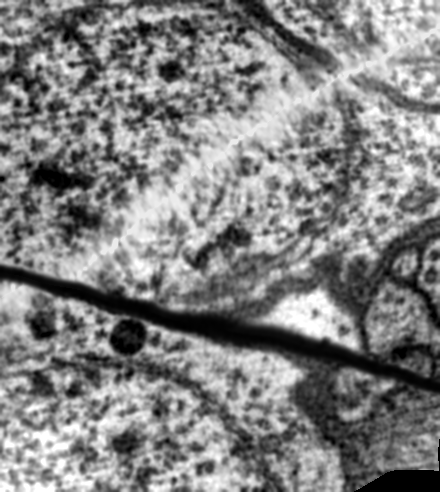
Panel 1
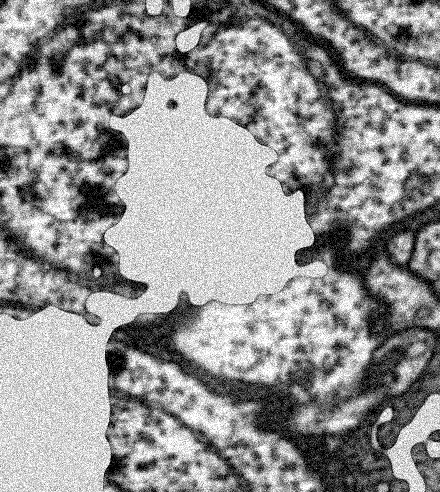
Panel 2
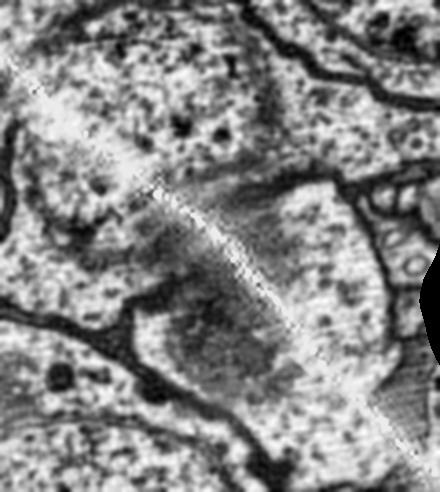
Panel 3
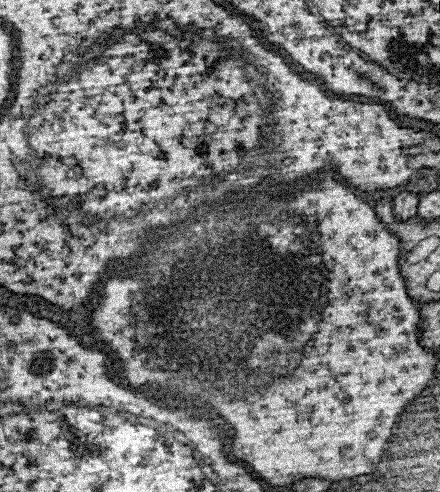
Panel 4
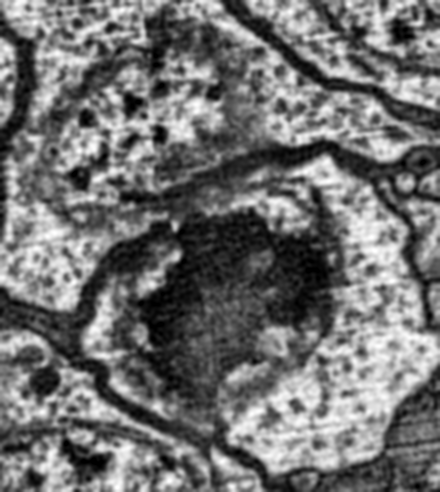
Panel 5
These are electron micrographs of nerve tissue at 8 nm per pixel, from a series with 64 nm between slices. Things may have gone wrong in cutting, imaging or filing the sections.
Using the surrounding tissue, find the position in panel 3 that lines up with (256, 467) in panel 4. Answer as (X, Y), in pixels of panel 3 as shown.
(275, 485)

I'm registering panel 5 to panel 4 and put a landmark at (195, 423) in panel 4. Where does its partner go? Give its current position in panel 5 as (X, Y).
(196, 438)

